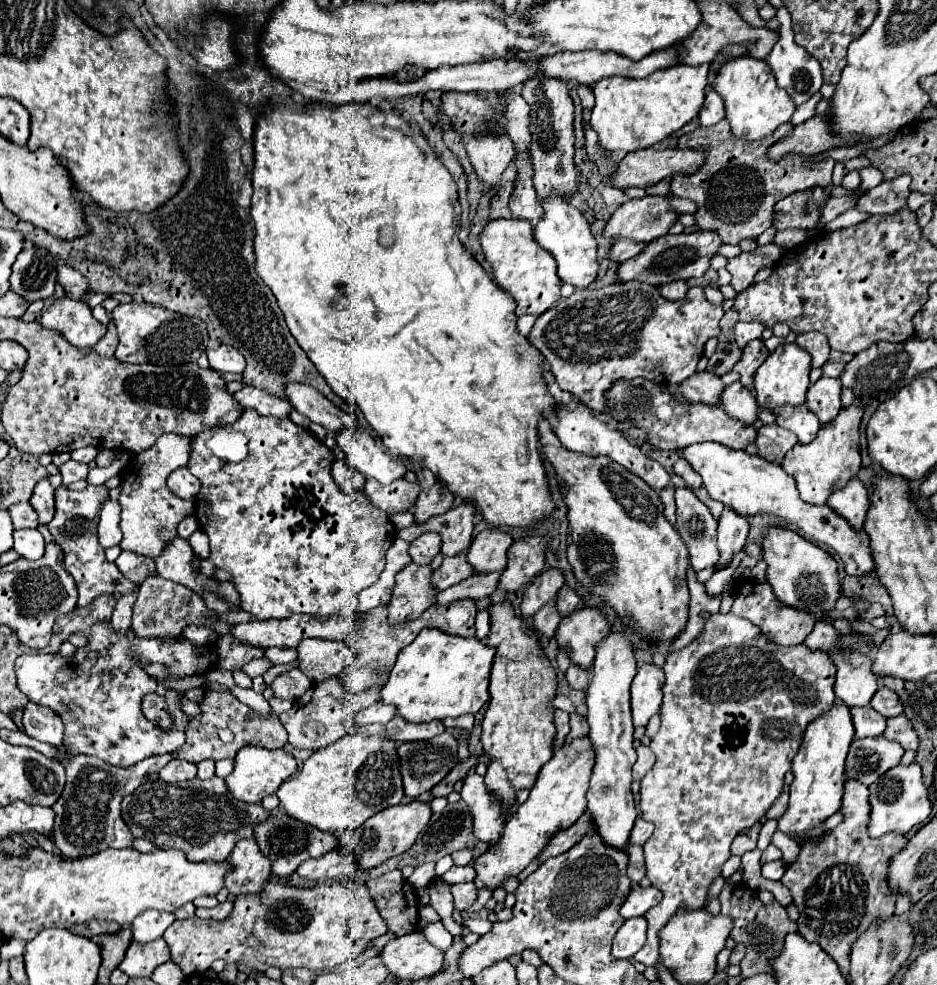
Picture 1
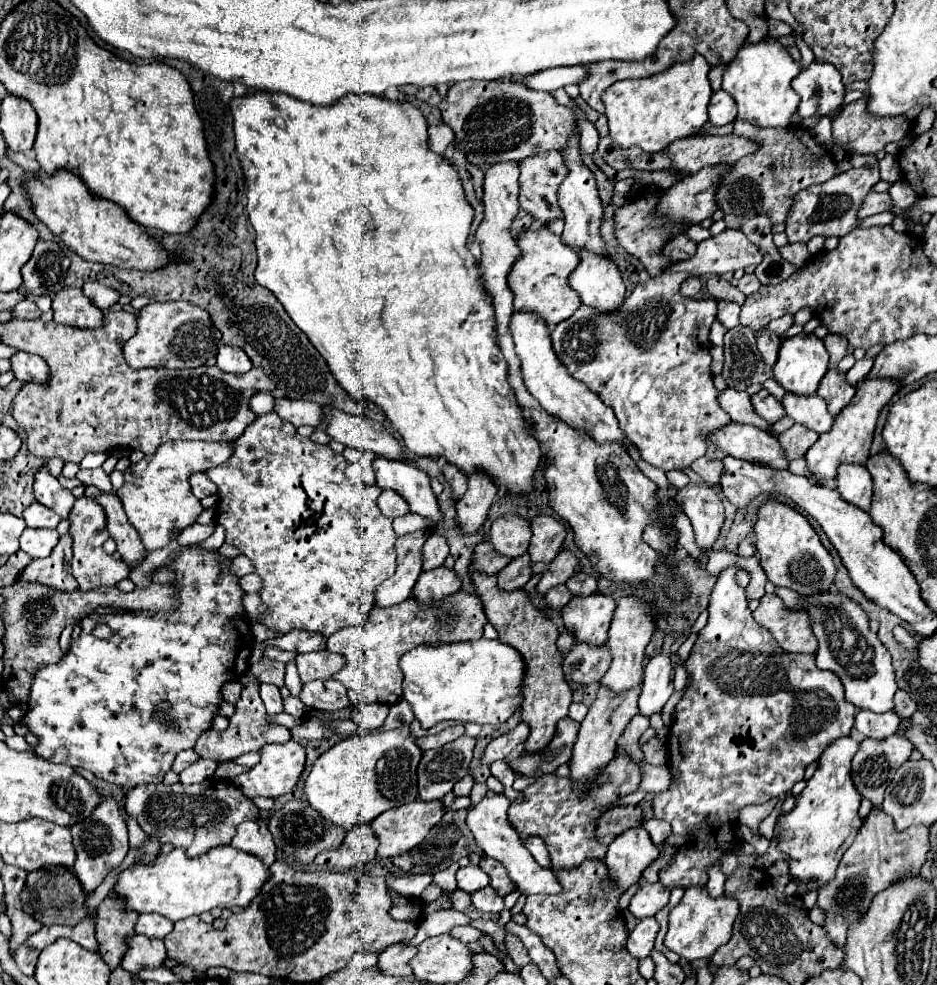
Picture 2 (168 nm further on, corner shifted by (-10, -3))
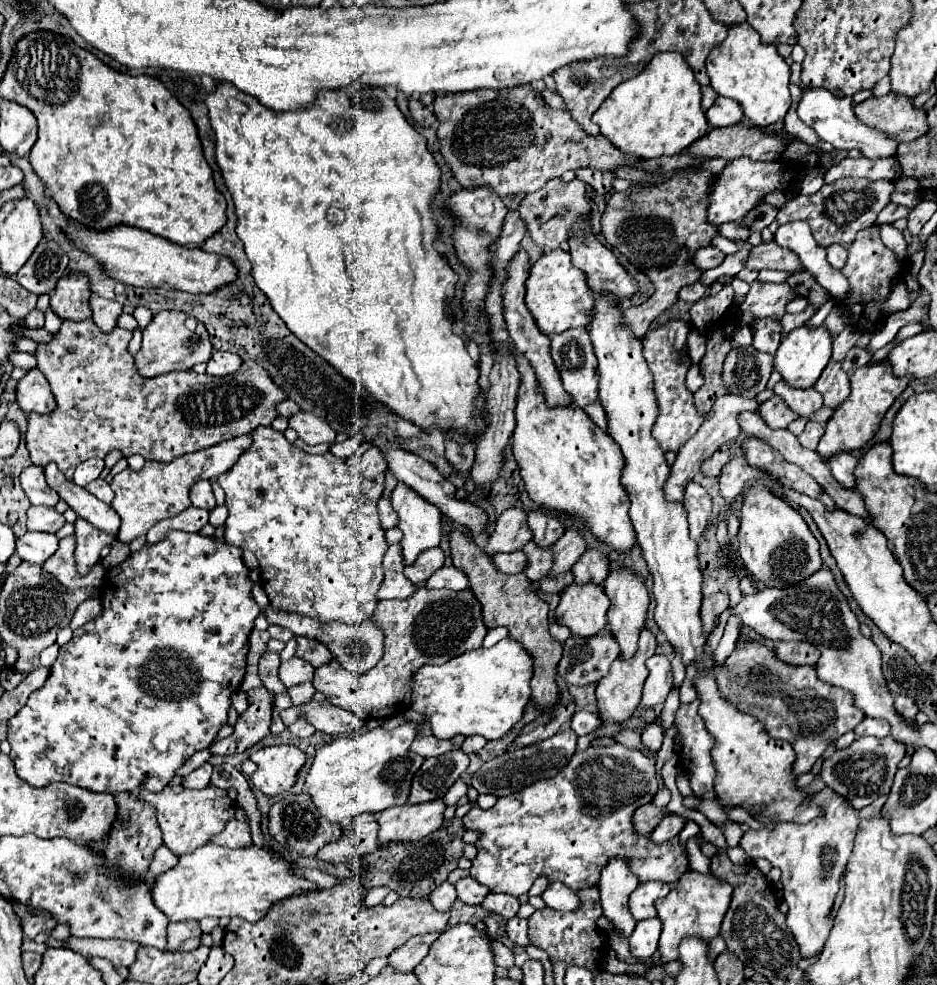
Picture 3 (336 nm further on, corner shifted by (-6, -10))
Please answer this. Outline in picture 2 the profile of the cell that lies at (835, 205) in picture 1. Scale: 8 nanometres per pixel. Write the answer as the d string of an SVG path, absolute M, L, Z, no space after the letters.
M869 193L861 211L859 211L859 217L865 219L865 217L871 217L875 213L883 213L883 211L891 211L893 209L893 201L889 197L889 193Z

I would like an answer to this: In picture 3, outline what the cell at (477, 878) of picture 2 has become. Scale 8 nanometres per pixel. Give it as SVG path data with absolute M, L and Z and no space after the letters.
M471 876L461 878L461 880L455 884L455 888L457 888L459 900L465 902L465 904L471 904L471 906L473 906L473 904L481 904L483 896L489 894L489 888L483 886L483 884L479 884L479 882L473 880Z

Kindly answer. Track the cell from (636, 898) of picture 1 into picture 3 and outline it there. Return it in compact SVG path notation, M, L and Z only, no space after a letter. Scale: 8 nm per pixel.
M645 882L645 884L639 884L637 890L629 898L631 916L637 922L657 916L655 900L665 898L669 892L671 892L671 884L667 884L667 882Z

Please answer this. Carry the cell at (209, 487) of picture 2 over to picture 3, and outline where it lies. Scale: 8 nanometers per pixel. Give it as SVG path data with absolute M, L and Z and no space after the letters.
M197 480L191 486L191 502L195 508L205 508L205 510L215 508L215 498L213 498L213 490L211 490L209 480Z

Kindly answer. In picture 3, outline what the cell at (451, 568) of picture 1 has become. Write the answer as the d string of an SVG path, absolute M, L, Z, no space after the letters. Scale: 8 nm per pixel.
M521 550L511 554L493 554L491 560L495 568L503 574L519 574L525 568L525 554Z

